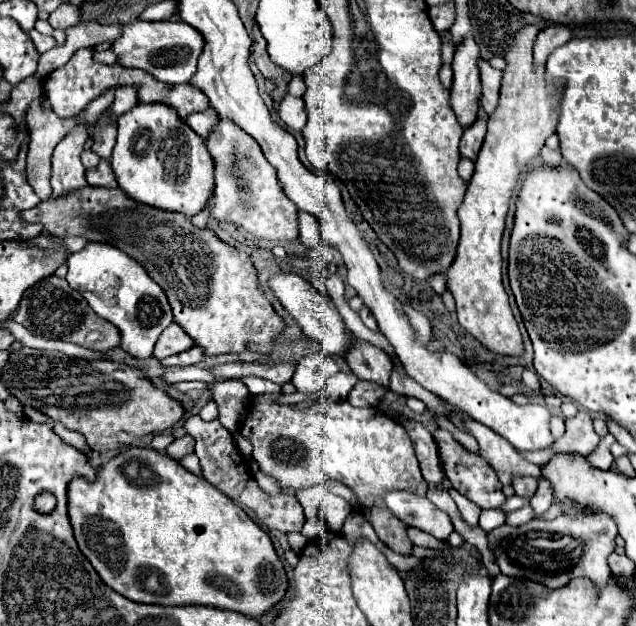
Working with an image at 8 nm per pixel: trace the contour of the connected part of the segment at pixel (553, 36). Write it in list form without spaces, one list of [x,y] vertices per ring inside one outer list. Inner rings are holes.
[[[549,26],[545,28],[535,42],[535,64],[545,64],[547,54],[553,52],[553,48],[569,42],[573,38],[573,32],[569,26]]]

